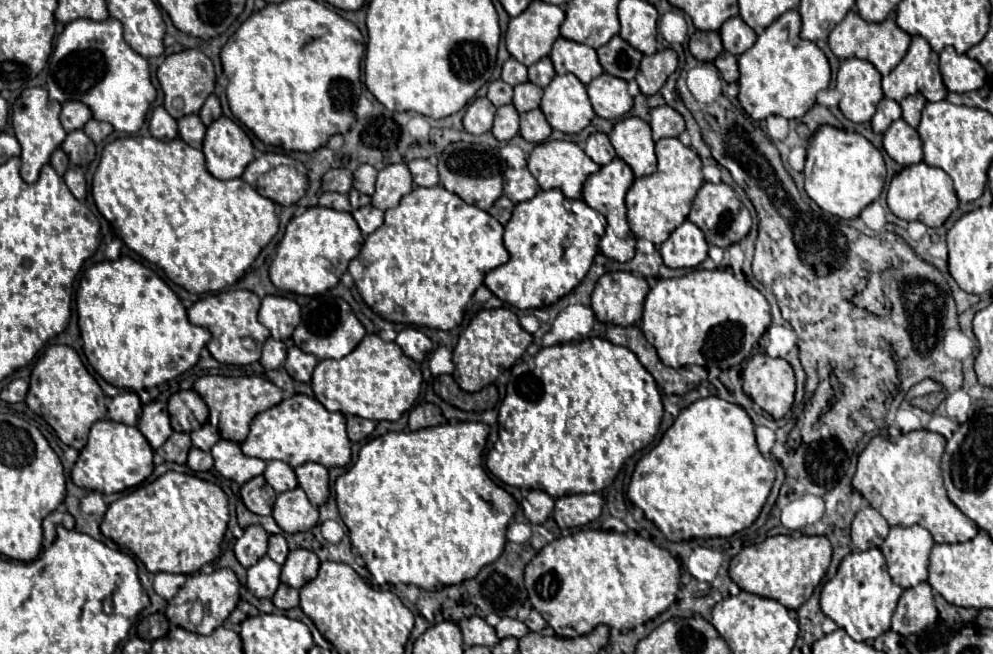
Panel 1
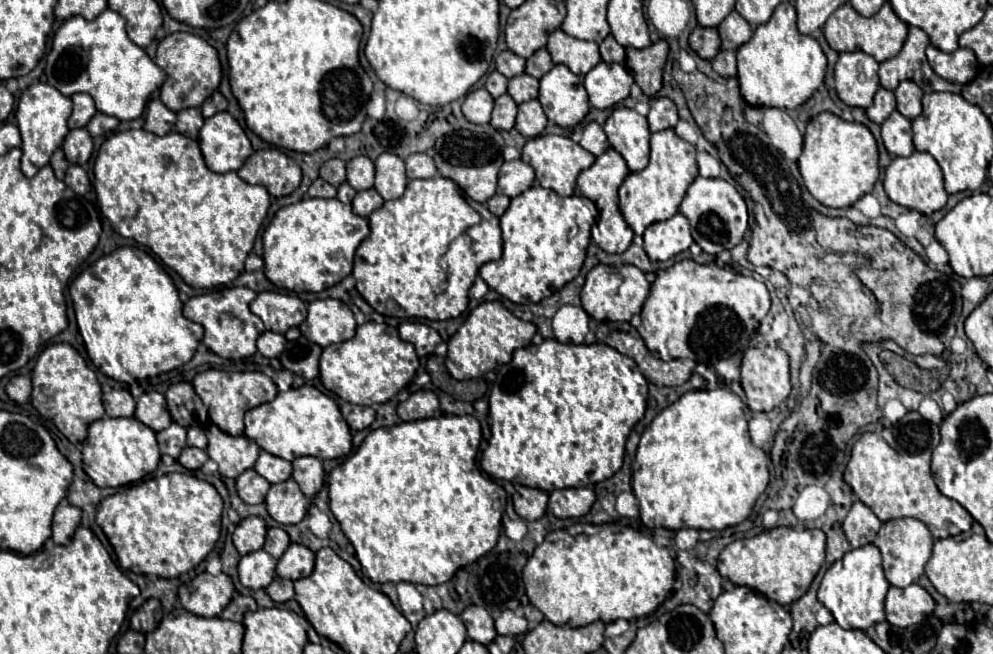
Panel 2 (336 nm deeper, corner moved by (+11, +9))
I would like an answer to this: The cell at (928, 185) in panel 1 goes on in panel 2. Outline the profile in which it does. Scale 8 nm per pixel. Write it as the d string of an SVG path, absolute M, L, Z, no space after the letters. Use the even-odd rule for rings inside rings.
M914 152L908 158L894 158L890 162L890 166L886 168L884 190L892 202L906 206L910 210L916 210L920 214L926 214L926 216L940 210L948 200L948 194L944 190L942 170L940 170L938 162L928 152Z

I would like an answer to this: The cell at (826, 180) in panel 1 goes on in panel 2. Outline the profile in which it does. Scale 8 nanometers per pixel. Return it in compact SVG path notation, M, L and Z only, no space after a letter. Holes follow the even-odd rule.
M836 114L814 116L804 134L804 150L798 158L800 174L808 192L830 208L846 208L872 192L878 180L878 146L872 132L858 122L846 122Z

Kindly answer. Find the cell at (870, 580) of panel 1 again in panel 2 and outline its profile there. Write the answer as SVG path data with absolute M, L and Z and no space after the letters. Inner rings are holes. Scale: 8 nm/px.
M868 544L846 552L842 560L830 566L818 588L818 600L832 612L834 620L842 628L866 630L884 620L884 600L888 588L890 582L882 570L882 556L874 544Z

